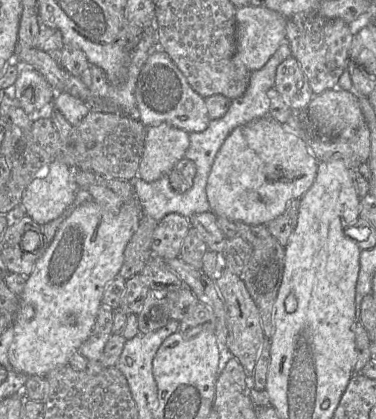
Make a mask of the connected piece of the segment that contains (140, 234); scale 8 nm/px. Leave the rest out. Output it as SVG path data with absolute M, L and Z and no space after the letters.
M142 215L138 228L125 248L119 277L127 280L143 270L146 262L152 257L152 236L157 224L158 221Z

